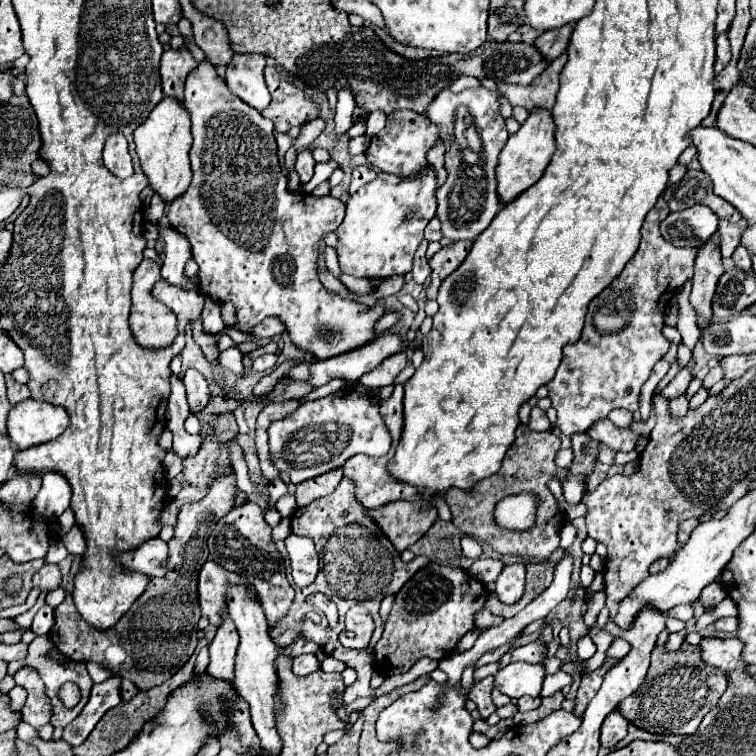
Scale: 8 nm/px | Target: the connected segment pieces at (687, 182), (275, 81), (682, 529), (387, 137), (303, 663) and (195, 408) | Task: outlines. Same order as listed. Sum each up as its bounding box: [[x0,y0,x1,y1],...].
[[664,170,742,222],[262,66,320,132],[678,518,700,546],[366,110,438,178],[292,654,320,676],[184,370,210,414]]

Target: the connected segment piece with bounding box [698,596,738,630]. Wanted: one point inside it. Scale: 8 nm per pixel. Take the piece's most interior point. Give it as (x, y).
(727, 607)

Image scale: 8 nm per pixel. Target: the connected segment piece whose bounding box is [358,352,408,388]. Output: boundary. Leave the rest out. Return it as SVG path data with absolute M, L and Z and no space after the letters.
M392 354L386 358L380 366L376 366L372 372L366 372L358 382L366 388L382 388L394 382L394 378L406 368L406 354Z

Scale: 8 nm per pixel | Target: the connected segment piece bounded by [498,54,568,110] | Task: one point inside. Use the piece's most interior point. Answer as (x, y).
(542, 92)

